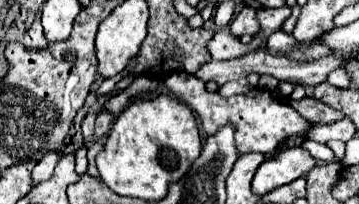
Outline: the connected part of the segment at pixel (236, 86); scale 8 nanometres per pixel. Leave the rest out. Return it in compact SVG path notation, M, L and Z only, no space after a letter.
M241 79L241 81L231 81L231 83L225 83L223 87L219 87L219 95L221 97L231 97L231 95L237 95L237 93L247 93L251 89L251 85L245 81L245 79Z

